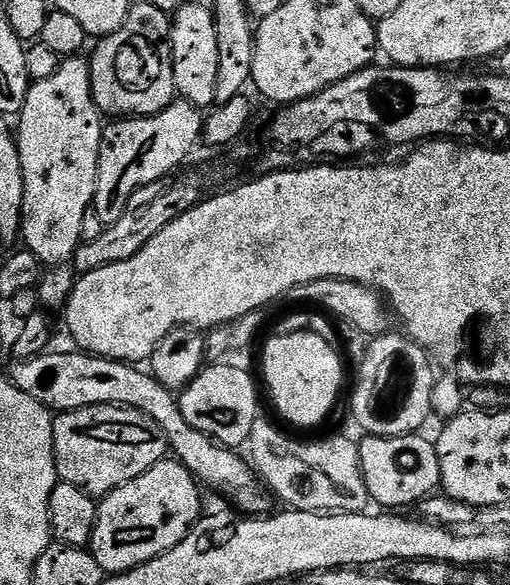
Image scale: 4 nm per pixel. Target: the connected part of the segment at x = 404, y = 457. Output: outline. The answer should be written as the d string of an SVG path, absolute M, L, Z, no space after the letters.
M364 434L358 440L359 464L363 470L363 480L367 486L368 496L380 503L383 509L407 509L410 503L422 504L423 500L434 496L437 488L442 484L441 465L437 457L437 449L434 442L429 438L422 439L422 434L398 435L397 437L377 437L376 435Z

